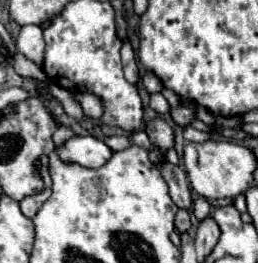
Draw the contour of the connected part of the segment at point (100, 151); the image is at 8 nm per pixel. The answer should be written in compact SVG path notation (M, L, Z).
M75 135L57 147L57 155L61 161L77 163L81 167L101 167L111 157L111 153L113 151L103 141L91 135Z

